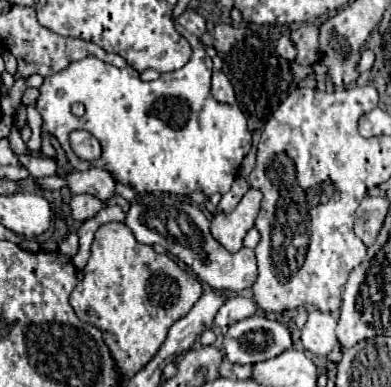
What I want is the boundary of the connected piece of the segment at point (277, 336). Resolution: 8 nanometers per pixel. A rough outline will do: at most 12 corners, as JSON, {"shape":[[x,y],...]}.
{"shape":[[252,315],[230,325],[222,345],[232,363],[252,365],[292,345],[278,321]]}

